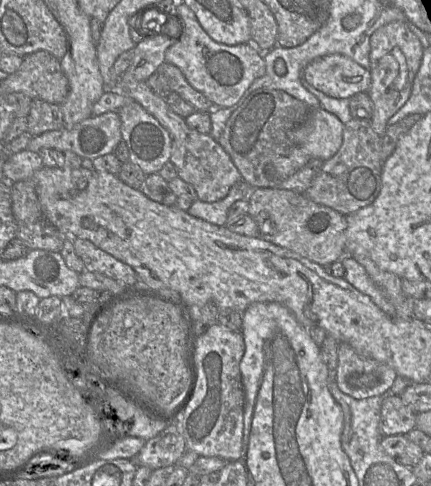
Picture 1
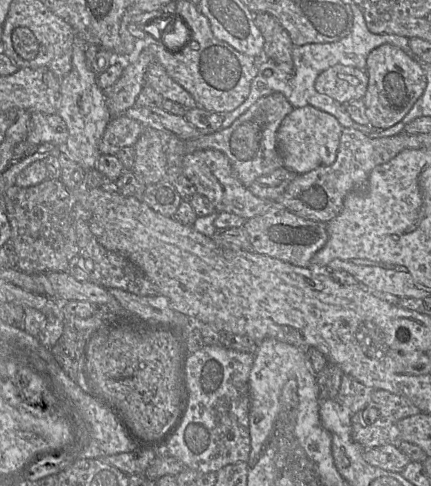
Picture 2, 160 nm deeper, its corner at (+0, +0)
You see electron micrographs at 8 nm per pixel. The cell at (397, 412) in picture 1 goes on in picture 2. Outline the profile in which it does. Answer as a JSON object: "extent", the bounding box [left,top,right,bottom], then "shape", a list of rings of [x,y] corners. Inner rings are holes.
{"extent":[351,405,397,450],"shape":[[[367,405],[351,417],[351,437],[365,450],[397,441],[397,425]]]}

